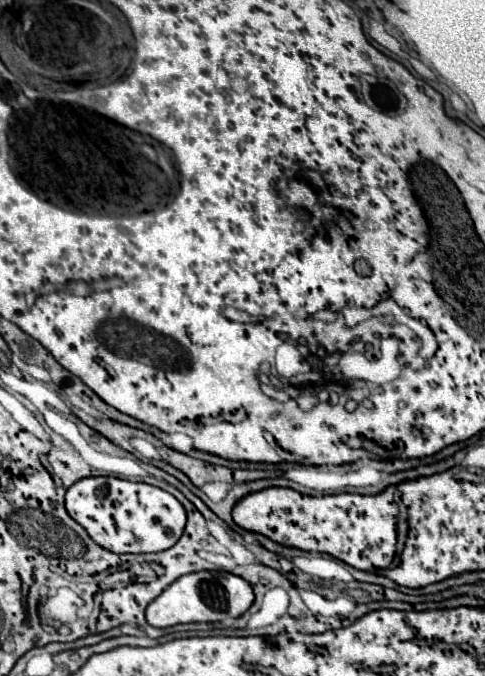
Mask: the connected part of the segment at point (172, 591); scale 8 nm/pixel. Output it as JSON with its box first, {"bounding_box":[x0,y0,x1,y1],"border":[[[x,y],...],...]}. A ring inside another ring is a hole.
{"bounding_box":[145,571,255,627],"border":[[[197,571],[173,581],[153,603],[149,603],[145,617],[153,627],[173,627],[179,623],[221,623],[225,619],[241,617],[255,601],[253,589],[245,579],[227,571]]]}

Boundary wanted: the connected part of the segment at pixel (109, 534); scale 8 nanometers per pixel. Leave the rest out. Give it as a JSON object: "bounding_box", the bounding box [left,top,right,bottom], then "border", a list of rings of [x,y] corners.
{"bounding_box":[65,477,187,553],"border":[[[87,477],[69,487],[65,495],[67,513],[89,533],[89,537],[111,553],[157,553],[173,547],[183,535],[187,513],[167,491],[115,477]]]}

